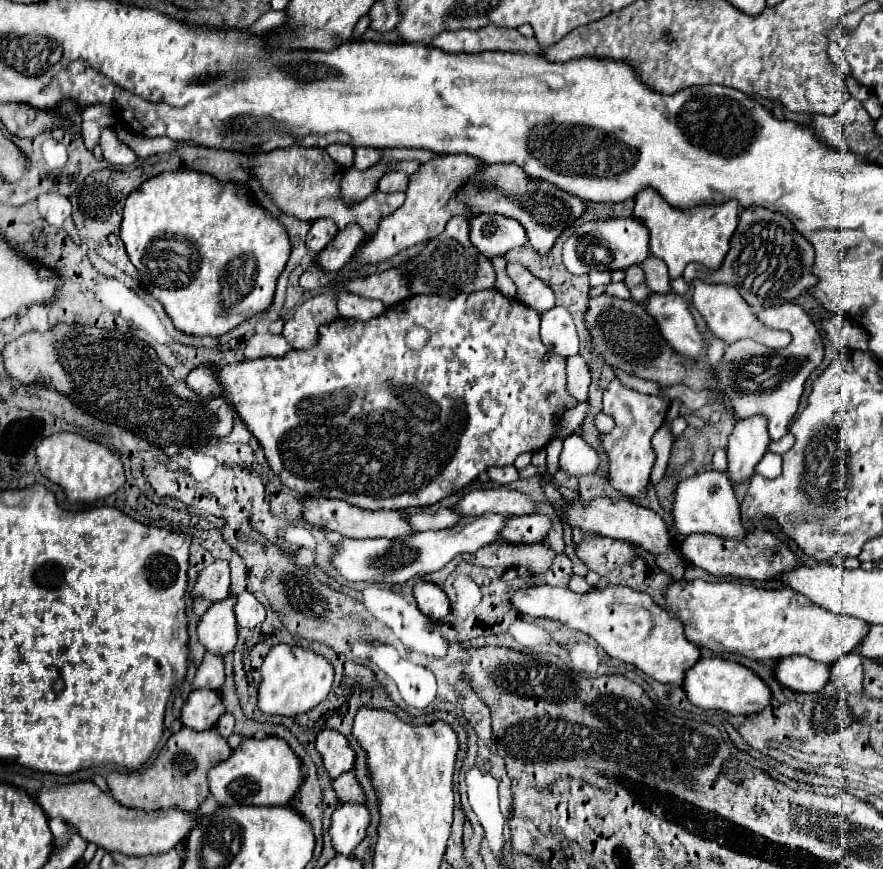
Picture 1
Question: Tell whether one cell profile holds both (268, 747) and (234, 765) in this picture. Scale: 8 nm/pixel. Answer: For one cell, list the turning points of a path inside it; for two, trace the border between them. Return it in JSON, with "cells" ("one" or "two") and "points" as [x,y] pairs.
{"cells":"one","points":[[253,765]]}

